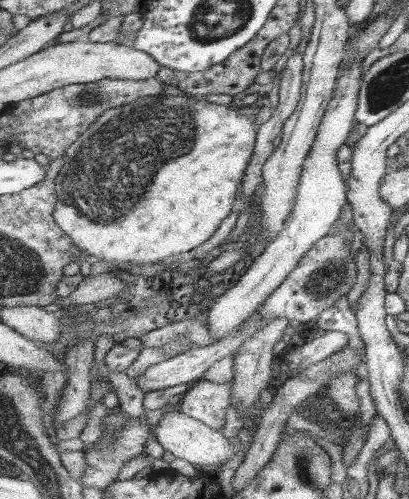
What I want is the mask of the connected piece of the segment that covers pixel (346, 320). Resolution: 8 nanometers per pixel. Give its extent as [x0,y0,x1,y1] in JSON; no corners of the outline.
[316,295,370,380]

